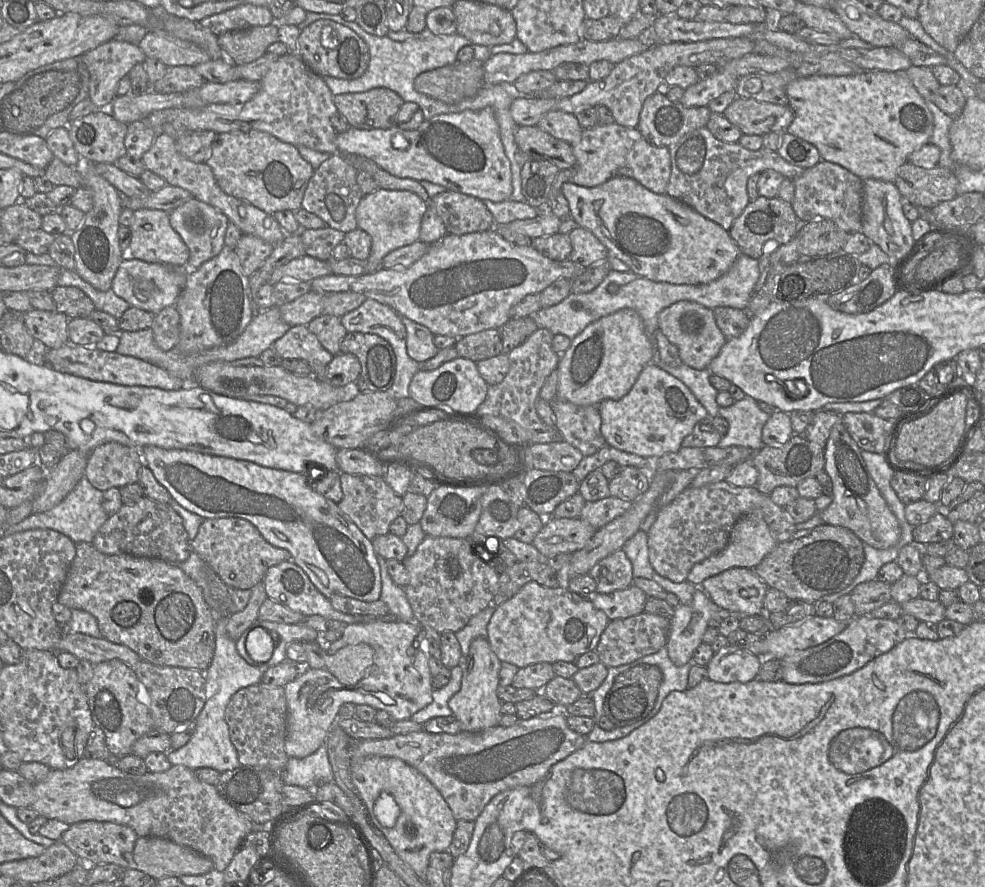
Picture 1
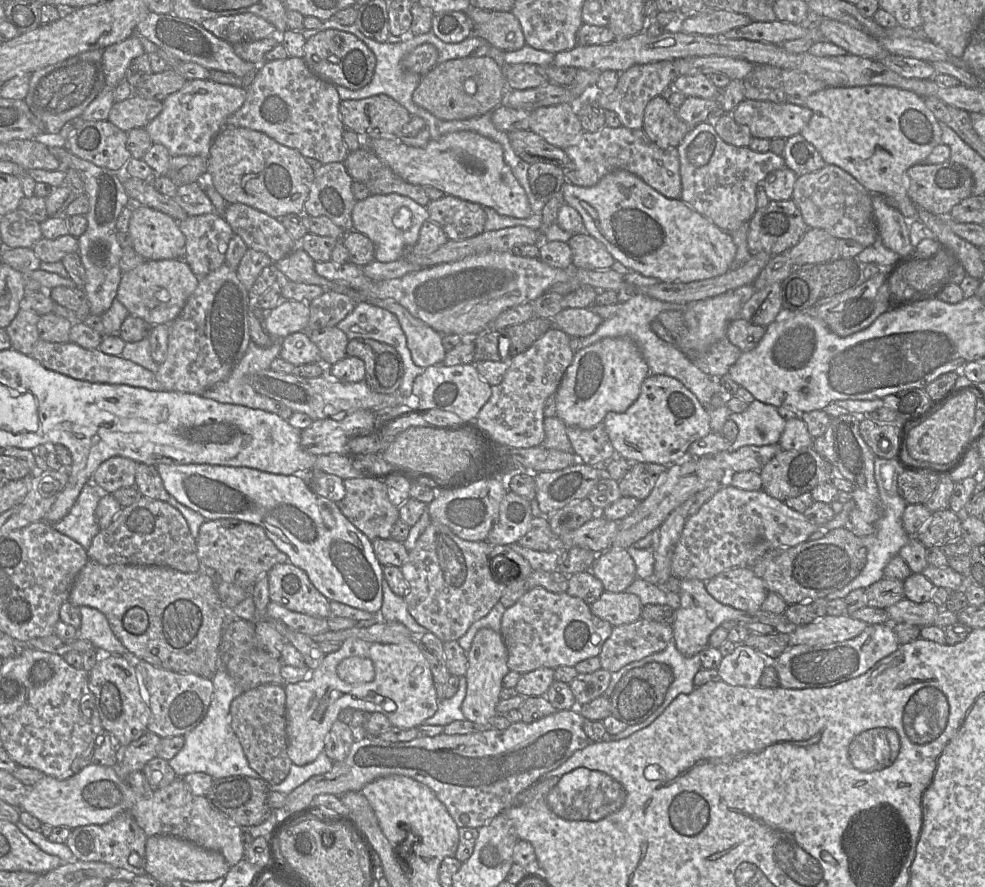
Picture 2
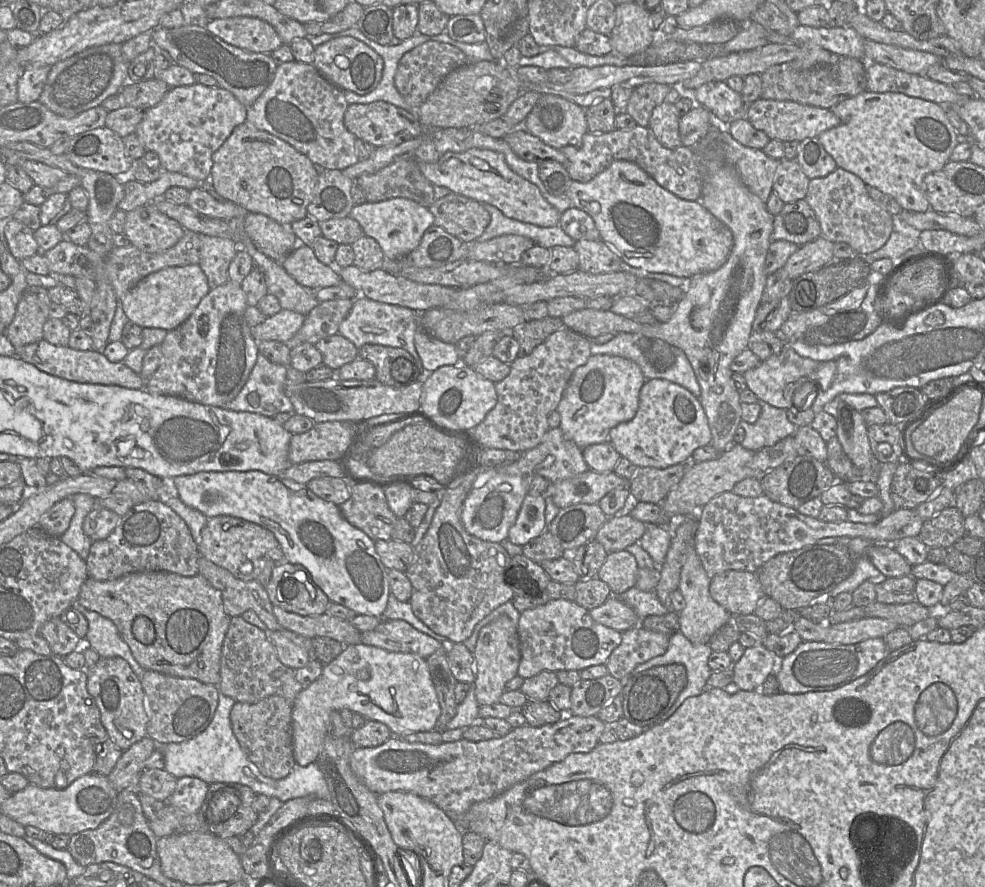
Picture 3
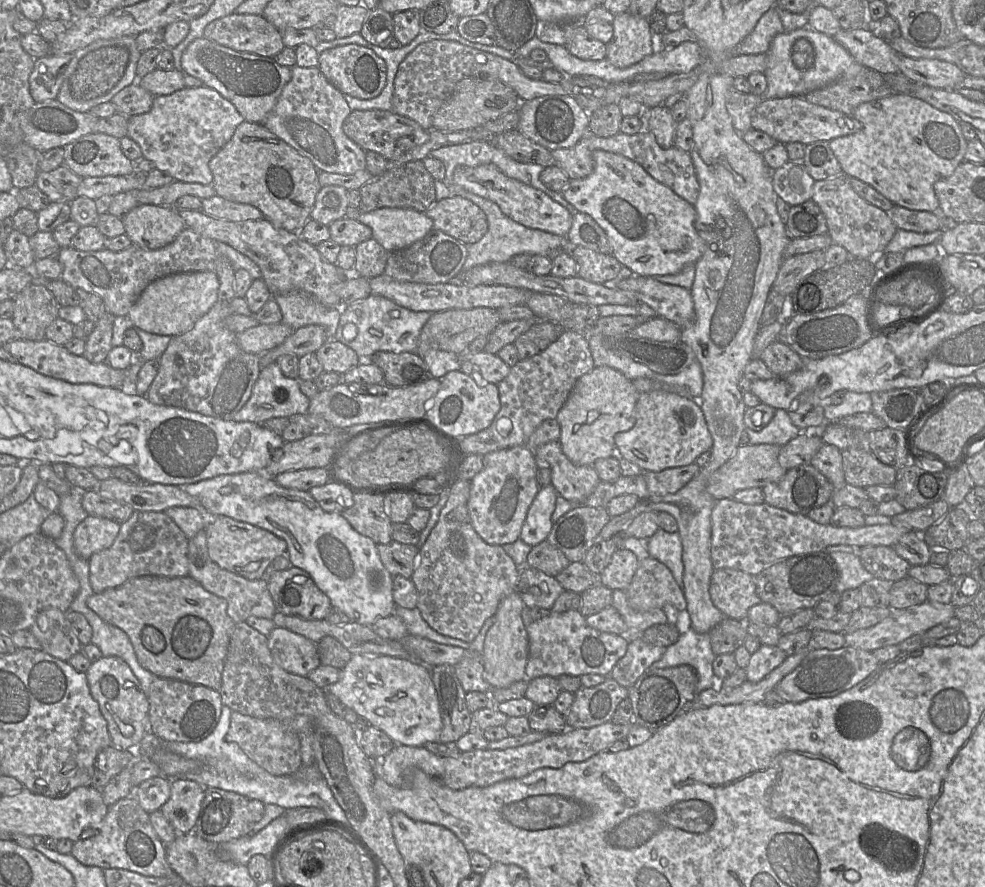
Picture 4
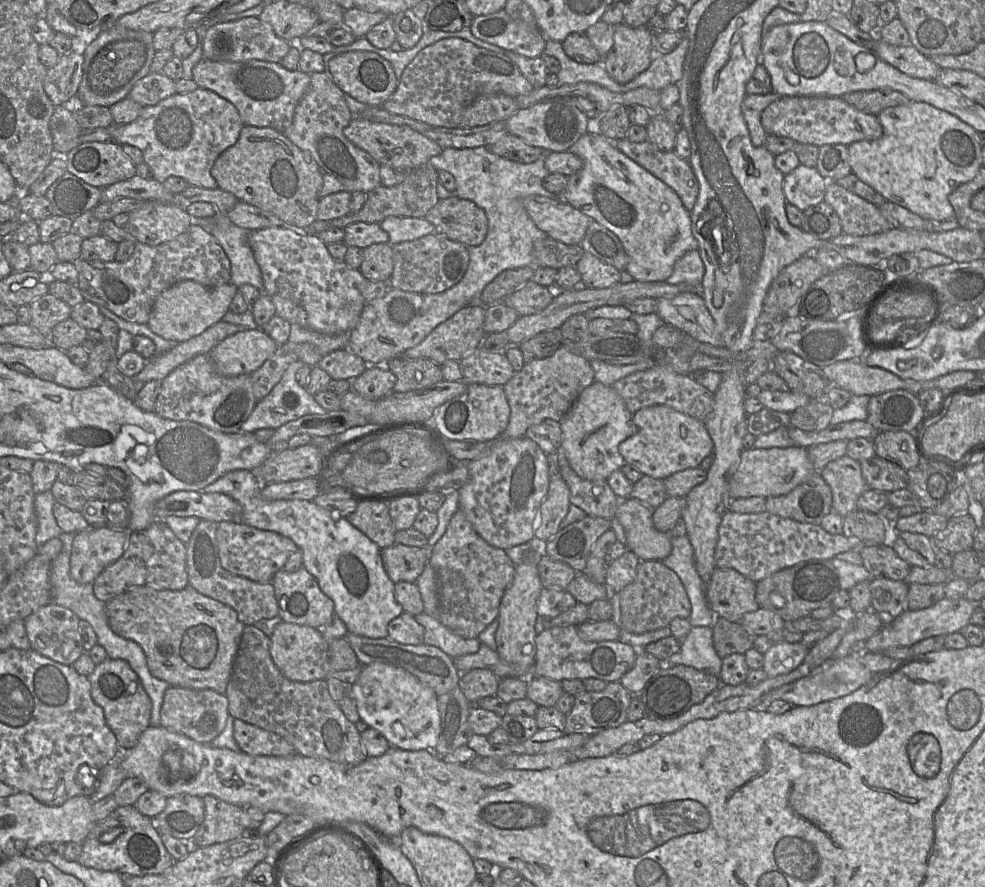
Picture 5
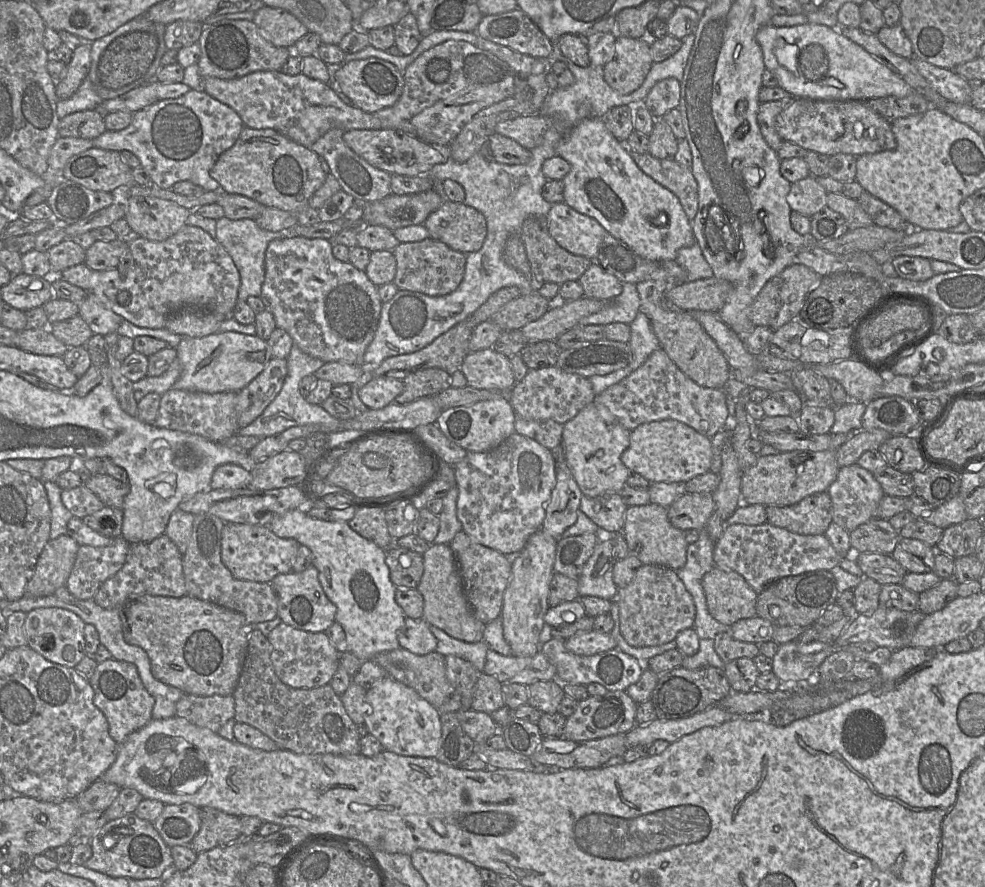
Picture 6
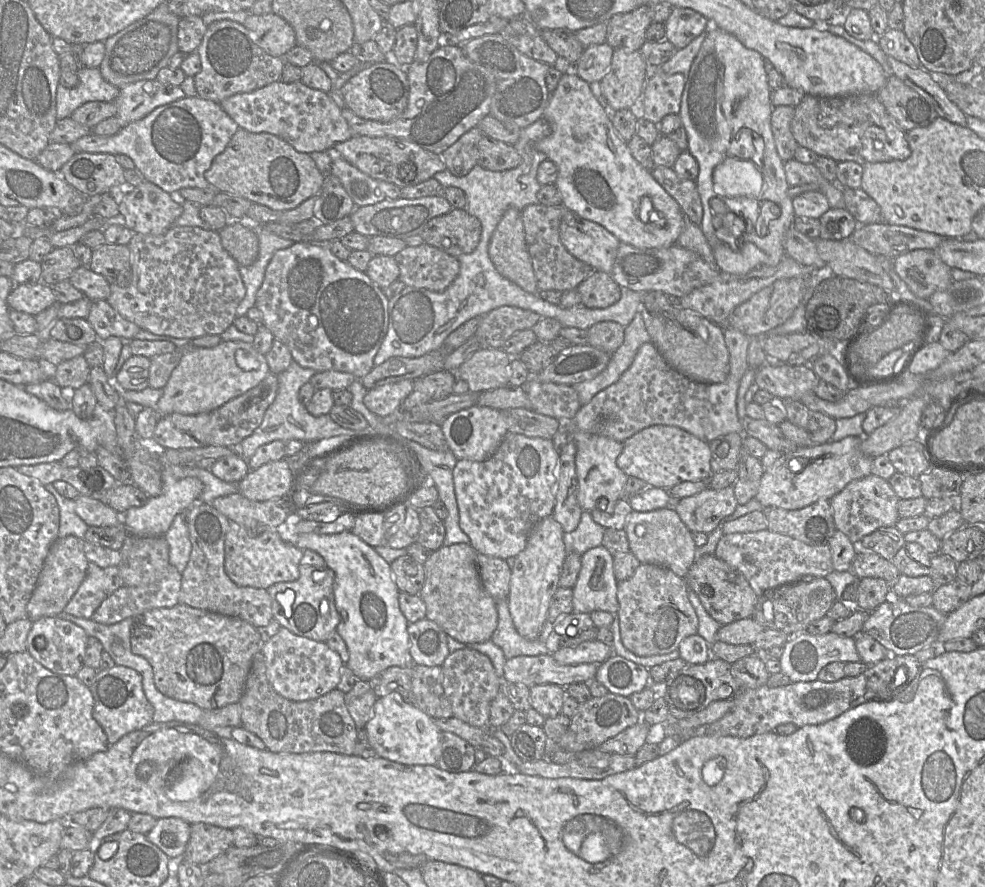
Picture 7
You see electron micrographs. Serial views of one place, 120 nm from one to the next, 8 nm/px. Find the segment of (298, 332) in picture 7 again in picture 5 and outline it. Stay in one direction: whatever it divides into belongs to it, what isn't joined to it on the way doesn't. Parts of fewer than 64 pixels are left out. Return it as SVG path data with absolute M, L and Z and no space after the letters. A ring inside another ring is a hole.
M281 225L251 231L248 243L262 274L262 292L272 300L276 315L290 324L298 324L327 335L350 332L356 326L367 303L360 292L360 284L366 279L359 269L352 269L344 261L335 260L327 250L328 244L316 234L293 231Z

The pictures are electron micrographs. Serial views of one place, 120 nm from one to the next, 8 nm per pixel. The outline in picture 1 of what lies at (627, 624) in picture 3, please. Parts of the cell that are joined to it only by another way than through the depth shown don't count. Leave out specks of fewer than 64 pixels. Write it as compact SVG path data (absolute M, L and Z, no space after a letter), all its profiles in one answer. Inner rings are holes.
M632 584L626 589L617 590L612 593L594 594L591 597L591 602L612 621L644 612L647 599L646 593Z

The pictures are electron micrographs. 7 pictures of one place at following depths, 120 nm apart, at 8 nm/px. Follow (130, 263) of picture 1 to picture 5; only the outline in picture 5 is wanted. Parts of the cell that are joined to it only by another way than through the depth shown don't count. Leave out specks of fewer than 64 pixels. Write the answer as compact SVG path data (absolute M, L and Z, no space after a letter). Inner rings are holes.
M193 280L180 281L164 290L155 300L147 325L166 340L177 343L187 341L221 321L230 310L230 304L238 291L232 282L209 288Z

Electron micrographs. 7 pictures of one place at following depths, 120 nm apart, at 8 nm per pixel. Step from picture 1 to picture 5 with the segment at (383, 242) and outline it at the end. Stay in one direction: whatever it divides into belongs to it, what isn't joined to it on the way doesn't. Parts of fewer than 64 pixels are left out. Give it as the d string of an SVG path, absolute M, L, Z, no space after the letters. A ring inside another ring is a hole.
M389 216L379 223L388 233L391 245L413 241L435 232L435 227L425 218Z

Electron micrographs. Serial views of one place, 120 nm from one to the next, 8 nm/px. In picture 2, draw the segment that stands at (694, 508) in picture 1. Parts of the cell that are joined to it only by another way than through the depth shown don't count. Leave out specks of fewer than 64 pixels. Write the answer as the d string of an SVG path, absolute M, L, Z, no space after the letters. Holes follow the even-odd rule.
M730 485L723 486L686 521L673 552L672 577L708 581L725 570L749 567L747 566L749 565L749 549L755 542L766 541L769 544L769 550L796 546L809 541L809 536L816 532L819 526L809 522L802 513L789 508L783 501L769 496L762 489L746 491Z

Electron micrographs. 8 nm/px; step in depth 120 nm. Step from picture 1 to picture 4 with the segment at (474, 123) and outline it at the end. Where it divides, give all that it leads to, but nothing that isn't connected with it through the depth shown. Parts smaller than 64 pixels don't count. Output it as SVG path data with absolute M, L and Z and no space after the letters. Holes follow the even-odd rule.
M494 164L473 167L460 165L454 170L453 182L468 192L493 201L506 216L527 228L539 229L564 237L570 230L572 216L567 209L541 190L506 176Z

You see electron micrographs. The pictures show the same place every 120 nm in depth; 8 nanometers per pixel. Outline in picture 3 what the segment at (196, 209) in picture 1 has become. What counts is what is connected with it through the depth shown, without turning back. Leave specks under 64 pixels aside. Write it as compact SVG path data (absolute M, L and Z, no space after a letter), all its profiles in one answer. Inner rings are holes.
M200 234L201 248L199 266L205 273L210 289L228 282L228 269L240 249L233 238Z

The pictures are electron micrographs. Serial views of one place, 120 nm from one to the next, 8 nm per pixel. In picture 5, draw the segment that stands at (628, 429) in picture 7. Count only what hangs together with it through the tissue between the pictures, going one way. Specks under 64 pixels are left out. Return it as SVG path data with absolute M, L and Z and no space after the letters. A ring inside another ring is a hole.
M657 363L647 370L628 375L611 386L622 397L632 414L645 407L666 405L705 424L713 410L713 392L700 385L693 376L678 374L665 364Z

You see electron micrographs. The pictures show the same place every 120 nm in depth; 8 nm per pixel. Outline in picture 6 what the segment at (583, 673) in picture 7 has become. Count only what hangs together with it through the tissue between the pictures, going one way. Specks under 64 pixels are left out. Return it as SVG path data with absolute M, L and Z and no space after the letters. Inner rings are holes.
M489 648L483 673L495 677L501 684L517 683L530 686L537 681L557 681L556 667L540 651L530 657L504 656Z

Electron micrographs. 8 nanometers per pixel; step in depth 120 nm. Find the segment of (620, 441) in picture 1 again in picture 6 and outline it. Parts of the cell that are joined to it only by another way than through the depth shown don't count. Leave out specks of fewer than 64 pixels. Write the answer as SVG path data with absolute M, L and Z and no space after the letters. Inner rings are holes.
M677 420L652 421L631 431L629 446L622 453L621 460L630 471L639 473L650 483L685 483L709 471L712 460L711 439Z

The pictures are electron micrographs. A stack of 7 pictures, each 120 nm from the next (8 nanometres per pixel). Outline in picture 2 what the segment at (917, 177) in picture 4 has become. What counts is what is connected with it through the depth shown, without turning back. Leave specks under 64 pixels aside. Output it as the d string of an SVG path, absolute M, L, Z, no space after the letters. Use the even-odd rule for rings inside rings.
M884 85L827 87L810 95L805 102L805 107L812 111L812 116L807 125L801 130L800 134L817 149L826 164L836 165L845 170L871 194L881 194L882 196L893 198L898 203L897 209L904 215L905 218L911 221L919 220L916 205L908 196L908 177L906 172L911 166L923 163L932 150L942 143L942 130L939 121L936 119L933 112L926 106L922 97L908 90Z

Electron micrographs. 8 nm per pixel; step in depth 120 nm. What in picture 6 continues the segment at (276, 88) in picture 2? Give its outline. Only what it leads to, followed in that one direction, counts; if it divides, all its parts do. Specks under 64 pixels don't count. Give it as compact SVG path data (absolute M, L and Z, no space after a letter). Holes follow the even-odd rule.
M332 128L319 138L310 149L323 158L329 173L338 181L341 190L356 200L373 202L385 198L391 192L391 174L375 168L351 150L343 141L344 130Z

